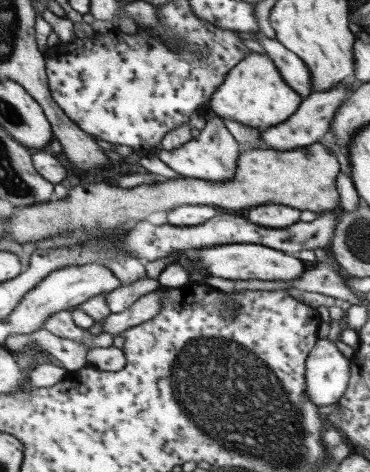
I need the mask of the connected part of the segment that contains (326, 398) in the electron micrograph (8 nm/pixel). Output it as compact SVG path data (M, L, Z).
M318 339L305 358L305 393L311 403L315 403L315 407L336 403L347 389L349 370L349 360L337 349L335 341Z

